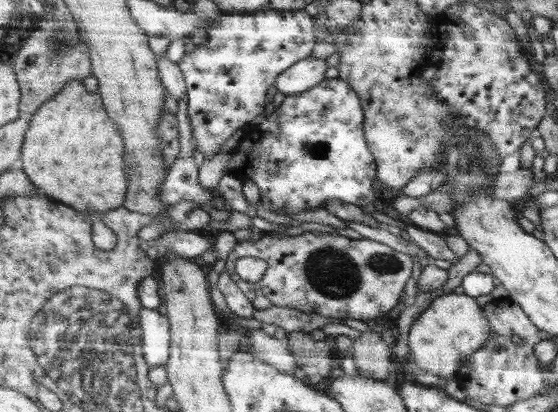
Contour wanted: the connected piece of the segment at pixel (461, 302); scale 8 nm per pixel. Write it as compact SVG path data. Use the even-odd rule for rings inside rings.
M456 290L430 303L412 323L407 342L417 367L448 380L457 374L466 357L483 347L492 335L490 320L476 298Z

